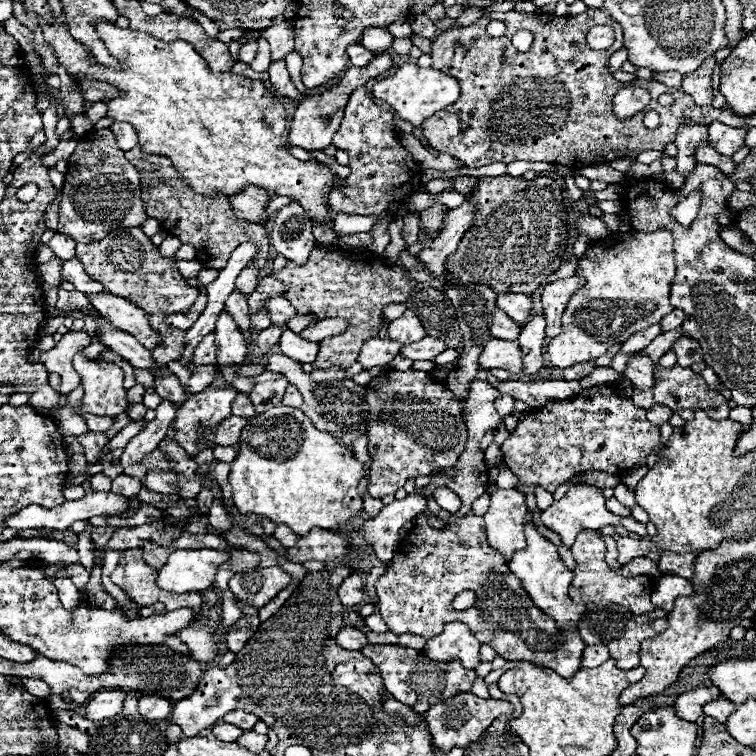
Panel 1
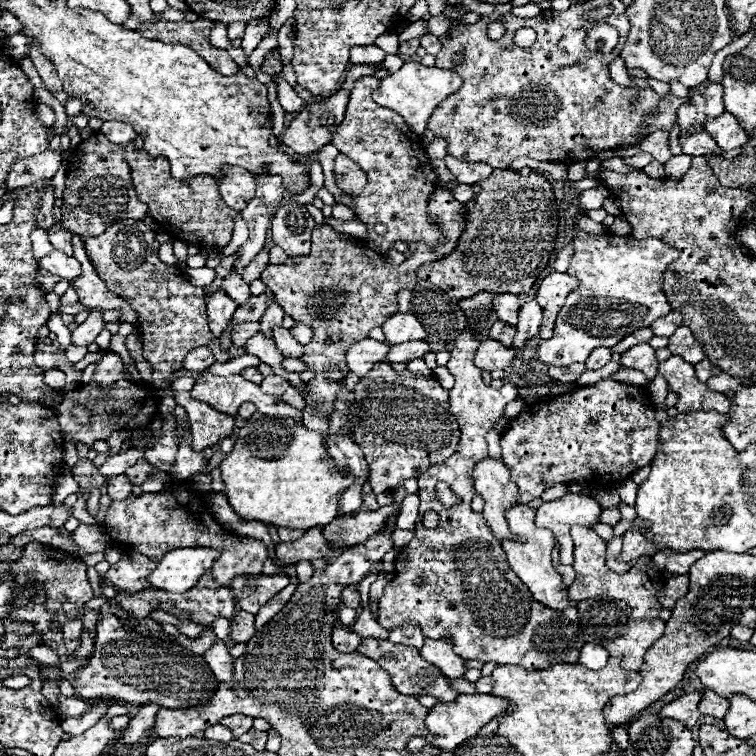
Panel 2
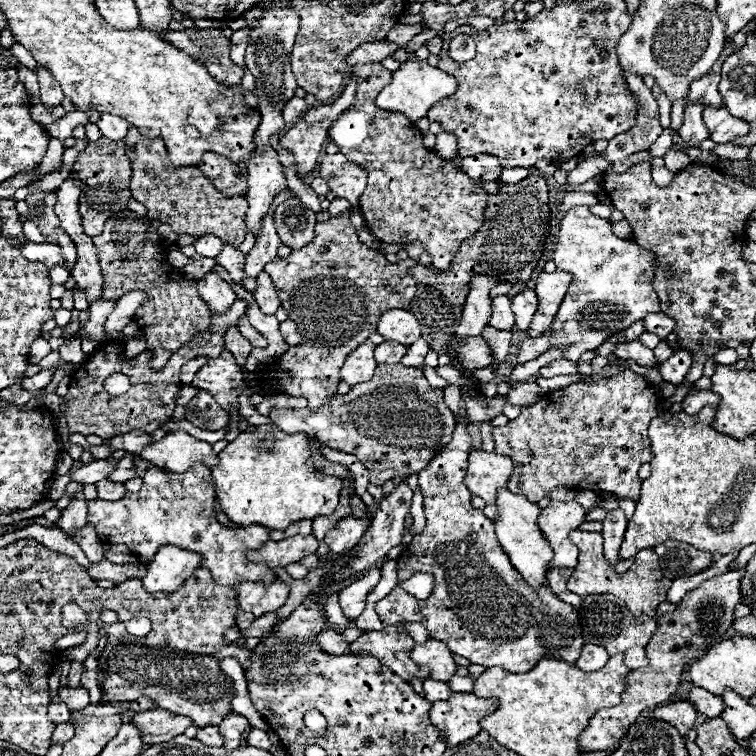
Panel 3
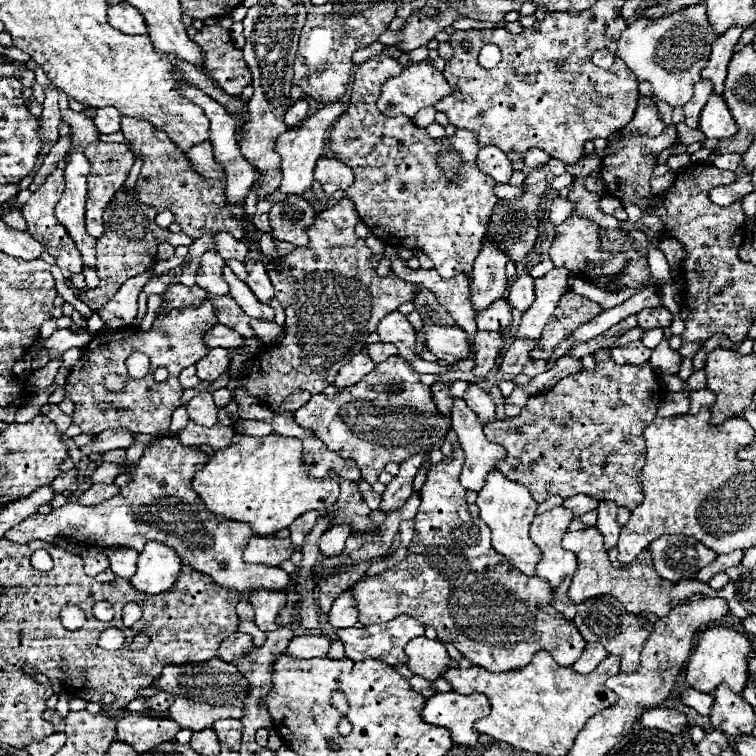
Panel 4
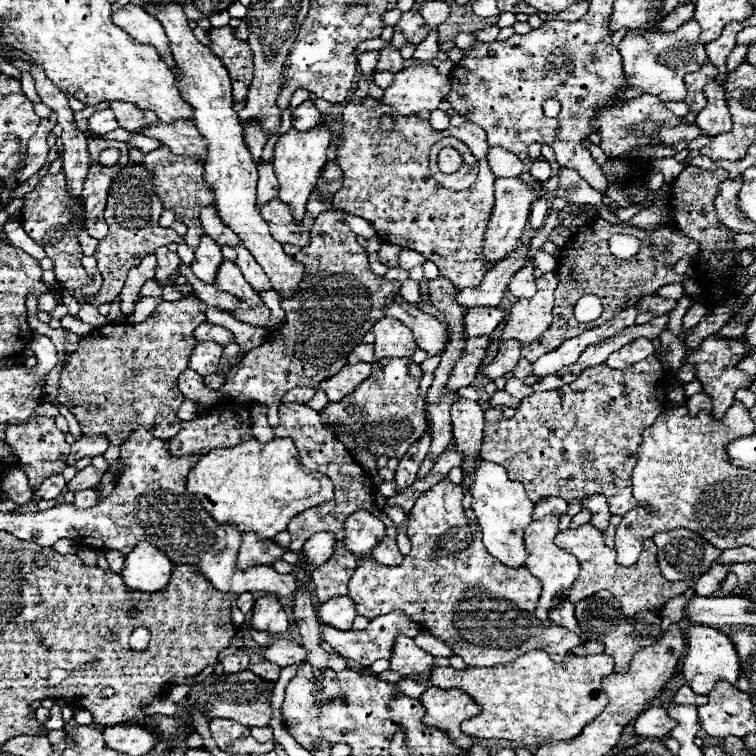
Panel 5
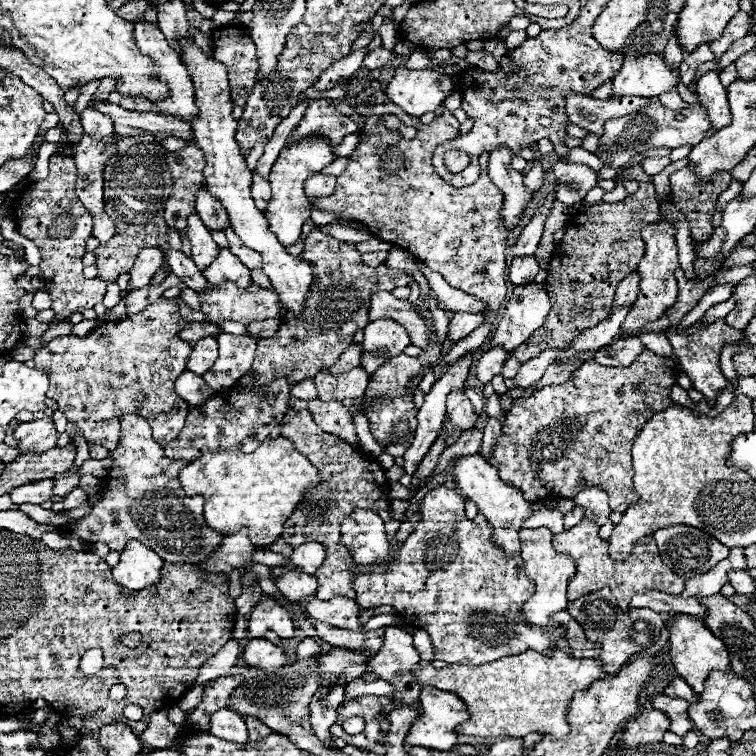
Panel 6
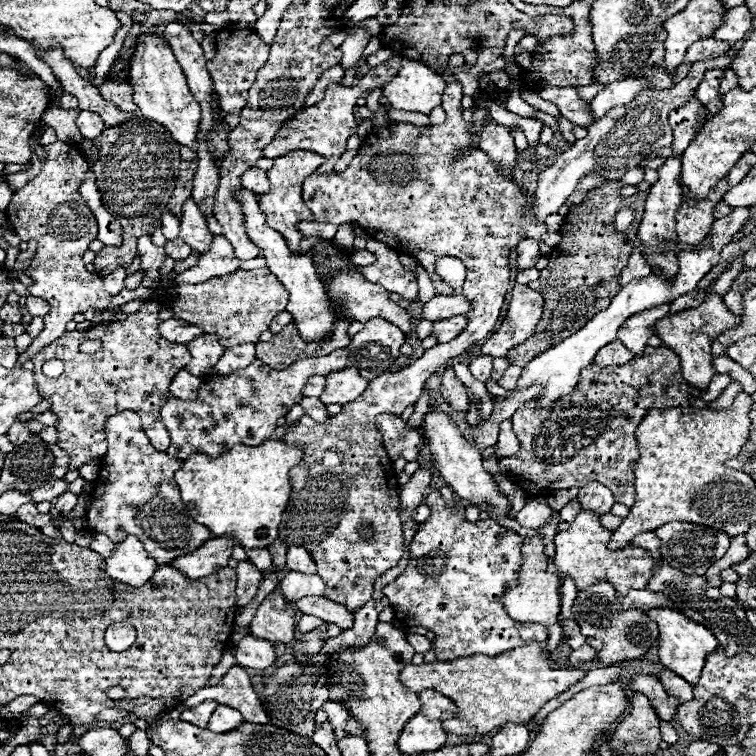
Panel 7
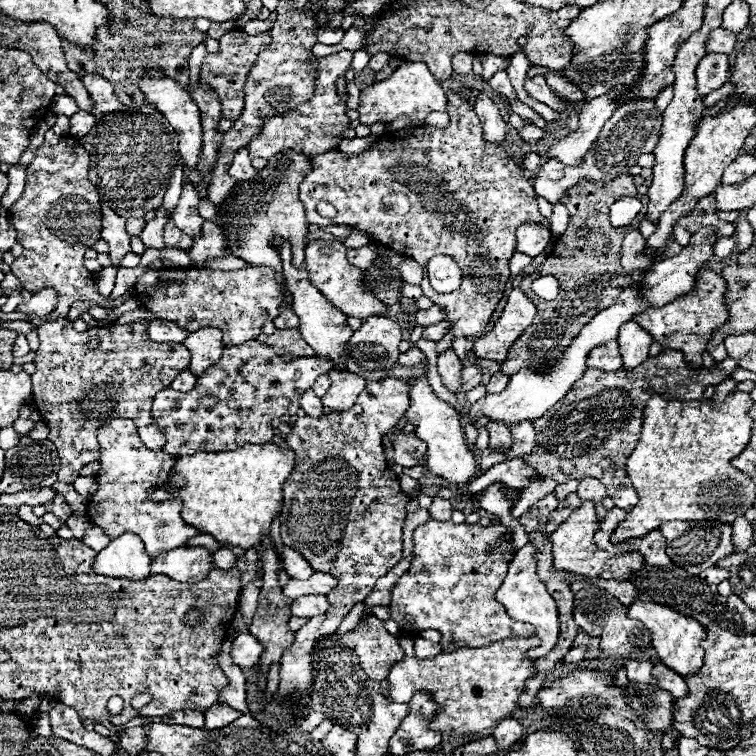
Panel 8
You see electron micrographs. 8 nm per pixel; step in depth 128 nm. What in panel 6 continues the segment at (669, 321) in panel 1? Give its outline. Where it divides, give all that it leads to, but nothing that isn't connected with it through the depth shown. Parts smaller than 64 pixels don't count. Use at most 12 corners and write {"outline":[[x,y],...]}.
{"outline":[[676,228],[642,230],[642,286],[622,330],[642,332],[678,296]]}

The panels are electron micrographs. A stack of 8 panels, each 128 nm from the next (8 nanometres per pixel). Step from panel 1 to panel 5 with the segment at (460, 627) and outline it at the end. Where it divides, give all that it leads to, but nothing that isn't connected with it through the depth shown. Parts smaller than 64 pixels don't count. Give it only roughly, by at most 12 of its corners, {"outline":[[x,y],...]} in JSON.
{"outline":[[400,634],[390,670],[414,682],[430,680],[434,656]]}

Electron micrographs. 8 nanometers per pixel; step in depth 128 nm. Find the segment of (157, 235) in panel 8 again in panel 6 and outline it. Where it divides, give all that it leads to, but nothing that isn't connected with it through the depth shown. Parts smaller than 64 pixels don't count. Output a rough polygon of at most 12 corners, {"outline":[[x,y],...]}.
{"outline":[[142,248],[130,270],[132,288],[152,282],[164,264],[160,248]]}

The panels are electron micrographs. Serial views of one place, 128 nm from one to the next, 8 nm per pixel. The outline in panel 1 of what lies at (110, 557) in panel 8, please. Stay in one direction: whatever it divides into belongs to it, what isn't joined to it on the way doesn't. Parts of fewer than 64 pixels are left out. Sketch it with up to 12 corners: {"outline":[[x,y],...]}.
{"outline":[[212,548],[174,550],[156,584],[168,592],[214,586],[228,554]]}

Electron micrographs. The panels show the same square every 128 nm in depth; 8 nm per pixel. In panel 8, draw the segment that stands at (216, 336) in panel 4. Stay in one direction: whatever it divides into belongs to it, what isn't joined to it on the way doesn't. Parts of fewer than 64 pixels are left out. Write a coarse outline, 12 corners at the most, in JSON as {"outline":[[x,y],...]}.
{"outline":[[150,320],[148,336],[156,342],[184,342],[190,332],[166,320]]}

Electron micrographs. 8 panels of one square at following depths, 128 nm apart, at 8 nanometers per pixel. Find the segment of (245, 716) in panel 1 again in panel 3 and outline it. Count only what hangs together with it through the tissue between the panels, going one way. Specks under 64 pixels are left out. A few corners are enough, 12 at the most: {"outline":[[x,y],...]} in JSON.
{"outline":[[232,712],[218,726],[224,748],[234,750],[248,726],[244,716]]}

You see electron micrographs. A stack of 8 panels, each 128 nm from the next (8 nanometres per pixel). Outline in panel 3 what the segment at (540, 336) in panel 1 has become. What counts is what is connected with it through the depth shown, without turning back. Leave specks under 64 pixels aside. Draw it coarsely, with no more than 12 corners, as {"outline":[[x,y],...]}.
{"outline":[[520,290],[512,298],[516,328],[528,330],[536,312],[536,292]]}

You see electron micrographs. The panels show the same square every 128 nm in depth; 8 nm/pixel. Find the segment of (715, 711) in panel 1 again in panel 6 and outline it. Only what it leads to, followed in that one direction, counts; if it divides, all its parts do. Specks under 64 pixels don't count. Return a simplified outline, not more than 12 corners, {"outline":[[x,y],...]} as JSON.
{"outline":[[678,676],[666,688],[670,698],[696,702],[698,694]]}

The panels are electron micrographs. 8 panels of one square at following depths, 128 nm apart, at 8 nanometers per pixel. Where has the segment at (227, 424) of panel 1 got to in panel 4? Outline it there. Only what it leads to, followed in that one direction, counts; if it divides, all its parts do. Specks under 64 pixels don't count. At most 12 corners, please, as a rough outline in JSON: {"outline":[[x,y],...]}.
{"outline":[[198,392],[186,408],[196,424],[218,422],[212,392]]}

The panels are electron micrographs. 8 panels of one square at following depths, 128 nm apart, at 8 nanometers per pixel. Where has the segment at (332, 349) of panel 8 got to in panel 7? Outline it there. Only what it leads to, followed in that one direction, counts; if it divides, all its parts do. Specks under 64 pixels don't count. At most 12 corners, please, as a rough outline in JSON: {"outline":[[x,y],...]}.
{"outline":[[236,192],[246,234],[286,286],[286,310],[304,342],[336,326],[310,256],[294,256],[266,226],[254,192]]}

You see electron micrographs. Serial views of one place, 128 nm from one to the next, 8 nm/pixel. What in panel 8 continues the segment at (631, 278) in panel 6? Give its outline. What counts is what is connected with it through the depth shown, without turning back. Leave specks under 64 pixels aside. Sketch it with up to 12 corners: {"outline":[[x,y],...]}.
{"outline":[[638,228],[622,242],[624,274],[648,268]]}

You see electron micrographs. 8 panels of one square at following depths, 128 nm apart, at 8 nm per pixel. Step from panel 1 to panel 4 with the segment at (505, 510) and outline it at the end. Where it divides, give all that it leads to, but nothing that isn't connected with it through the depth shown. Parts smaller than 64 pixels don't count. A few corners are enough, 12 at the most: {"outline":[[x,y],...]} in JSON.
{"outline":[[462,398],[452,406],[452,430],[464,452],[460,482],[478,492],[504,460],[488,442],[480,418]]}

